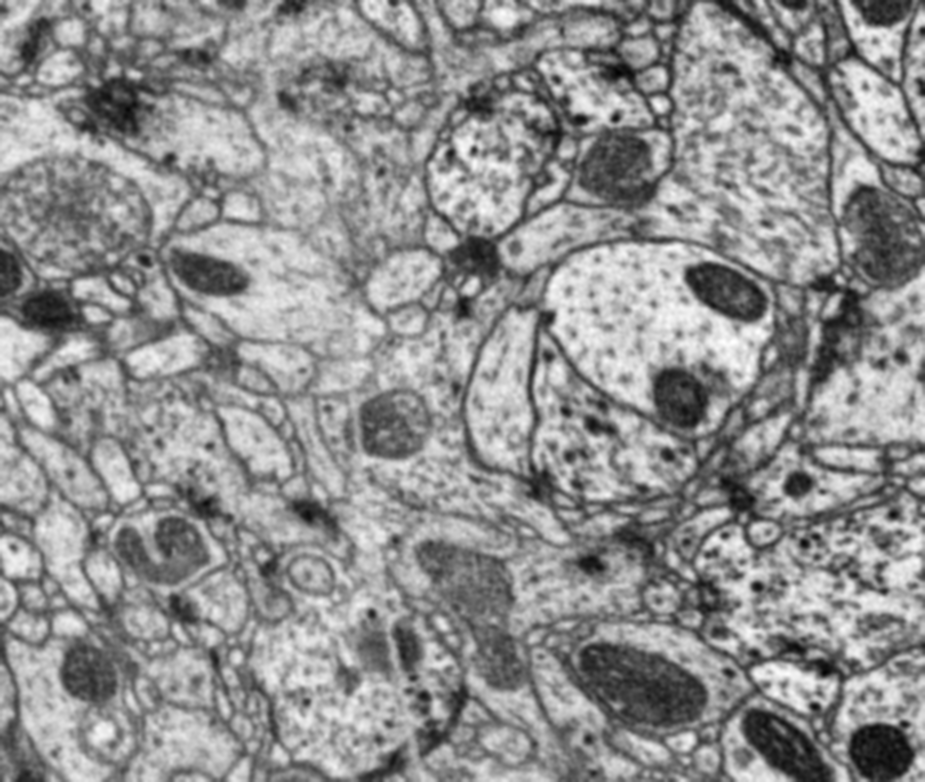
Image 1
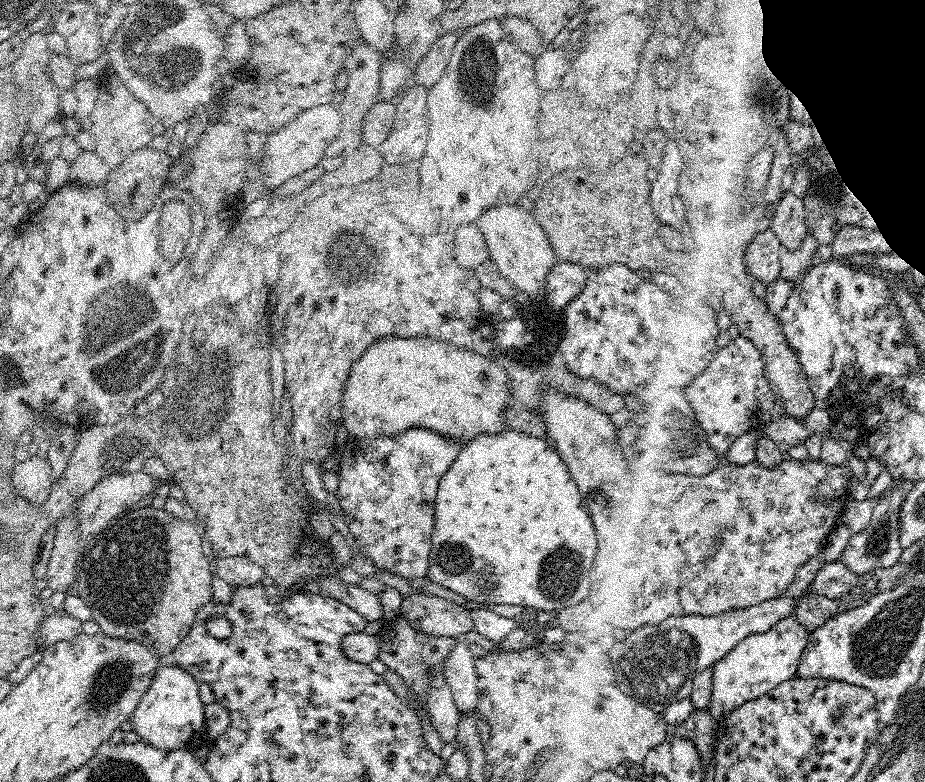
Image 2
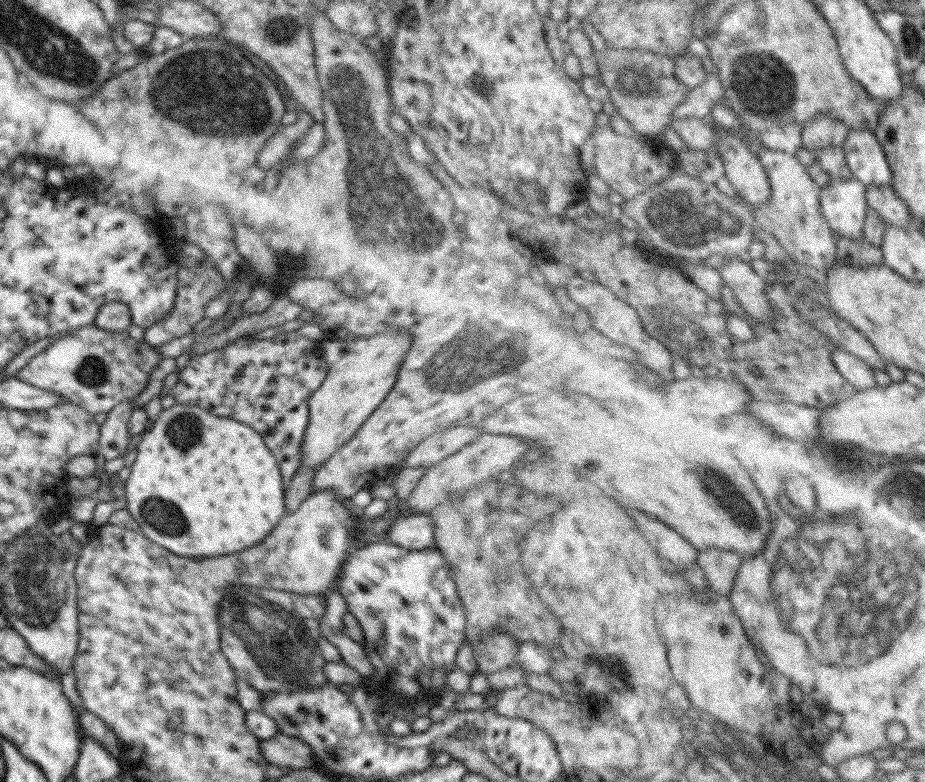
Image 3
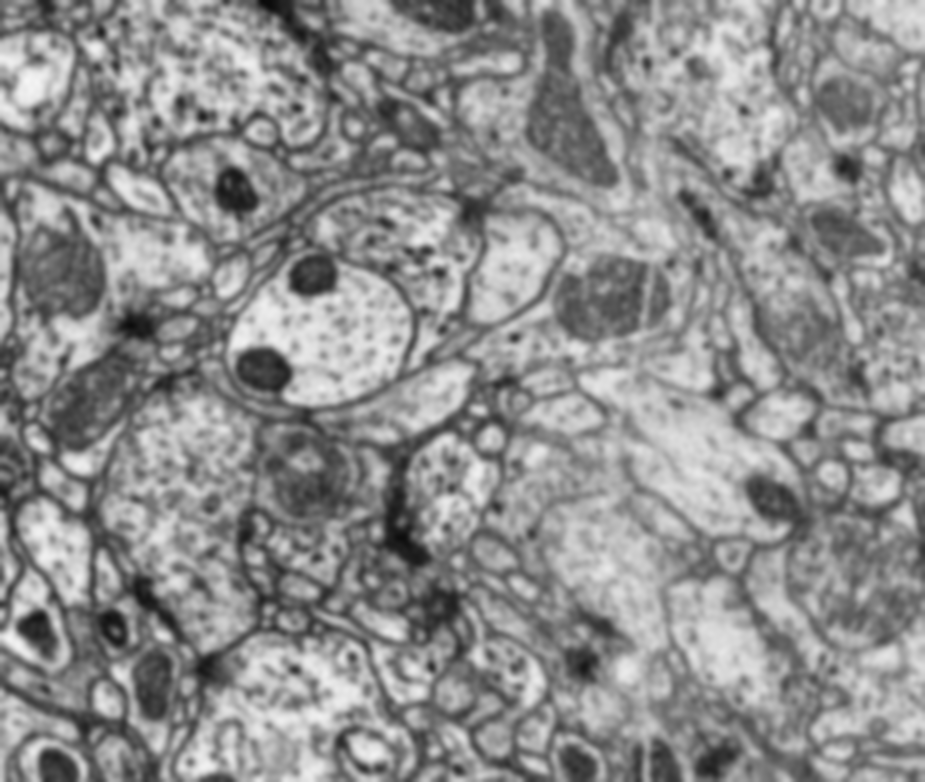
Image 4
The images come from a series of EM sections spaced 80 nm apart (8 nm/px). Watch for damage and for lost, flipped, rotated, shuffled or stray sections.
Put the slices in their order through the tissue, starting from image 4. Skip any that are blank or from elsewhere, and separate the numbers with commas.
4, 3, 1, 2

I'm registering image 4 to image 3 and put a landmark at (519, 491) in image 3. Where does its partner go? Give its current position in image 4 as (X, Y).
(570, 469)

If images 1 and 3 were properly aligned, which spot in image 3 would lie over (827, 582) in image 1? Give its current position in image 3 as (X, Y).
(46, 266)

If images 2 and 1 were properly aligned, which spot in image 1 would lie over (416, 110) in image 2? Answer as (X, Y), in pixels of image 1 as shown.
(247, 345)

